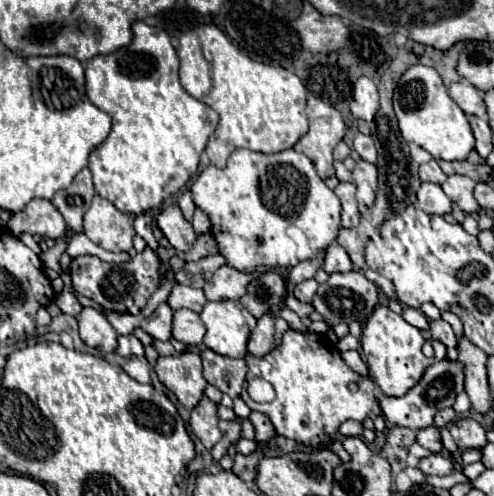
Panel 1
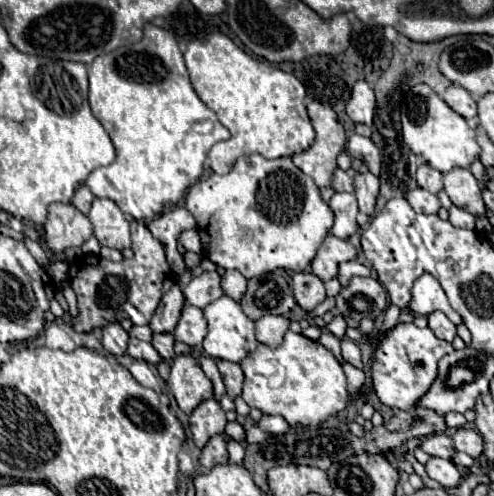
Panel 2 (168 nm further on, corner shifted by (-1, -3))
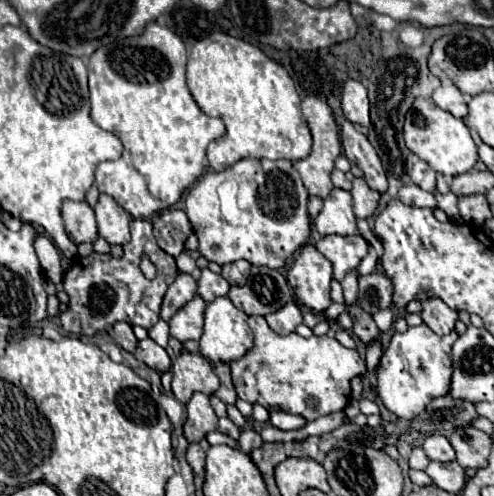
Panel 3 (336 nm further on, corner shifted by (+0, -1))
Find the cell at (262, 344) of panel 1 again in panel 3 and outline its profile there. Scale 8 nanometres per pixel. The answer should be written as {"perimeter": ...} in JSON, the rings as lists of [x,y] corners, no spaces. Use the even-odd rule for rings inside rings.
{"perimeter":[[[292,301],[292,303],[284,305],[284,309],[266,315],[266,321],[268,321],[270,329],[276,331],[276,333],[280,333],[280,335],[292,333],[292,331],[302,323],[302,311],[300,311],[300,305]]]}

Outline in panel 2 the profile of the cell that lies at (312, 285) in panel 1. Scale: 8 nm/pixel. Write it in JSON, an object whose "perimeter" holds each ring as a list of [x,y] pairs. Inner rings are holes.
{"perimeter":[[[309,271],[293,275],[293,291],[295,291],[295,301],[303,311],[313,311],[319,303],[327,299],[323,281]]]}

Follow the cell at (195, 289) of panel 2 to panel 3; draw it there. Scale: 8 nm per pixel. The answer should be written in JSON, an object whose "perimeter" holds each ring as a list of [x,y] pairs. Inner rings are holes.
{"perimeter":[[[202,269],[202,275],[198,279],[198,295],[204,299],[204,301],[214,301],[216,297],[224,297],[228,295],[230,291],[230,283],[218,275],[218,273],[212,273],[210,269]]]}

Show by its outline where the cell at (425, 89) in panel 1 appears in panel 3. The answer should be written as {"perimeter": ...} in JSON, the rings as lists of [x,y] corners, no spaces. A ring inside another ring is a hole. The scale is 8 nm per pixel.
{"perimeter":[[[416,99],[412,109],[408,111],[406,125],[404,125],[404,139],[406,139],[406,147],[412,153],[416,153],[434,171],[438,171],[446,177],[456,177],[460,173],[468,173],[478,161],[478,149],[476,149],[476,143],[470,135],[470,129],[466,127],[466,123],[426,99]]]}

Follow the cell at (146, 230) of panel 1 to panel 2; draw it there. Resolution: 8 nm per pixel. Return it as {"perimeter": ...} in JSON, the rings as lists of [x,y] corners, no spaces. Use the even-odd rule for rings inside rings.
{"perimeter":[[[177,207],[173,211],[163,213],[161,217],[153,219],[147,227],[149,227],[151,235],[165,247],[165,257],[167,257],[169,267],[177,275],[181,275],[187,267],[181,259],[181,253],[177,251],[177,239],[181,235],[181,231],[197,227],[197,221],[193,219],[193,215],[189,215],[189,211],[185,207]]]}

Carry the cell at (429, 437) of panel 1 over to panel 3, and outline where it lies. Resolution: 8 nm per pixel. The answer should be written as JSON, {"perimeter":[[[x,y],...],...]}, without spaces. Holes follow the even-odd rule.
{"perimeter":[[[428,435],[424,439],[422,449],[426,451],[426,455],[430,457],[430,461],[440,461],[440,463],[450,463],[456,459],[454,449],[450,445],[450,441],[444,435]]]}

